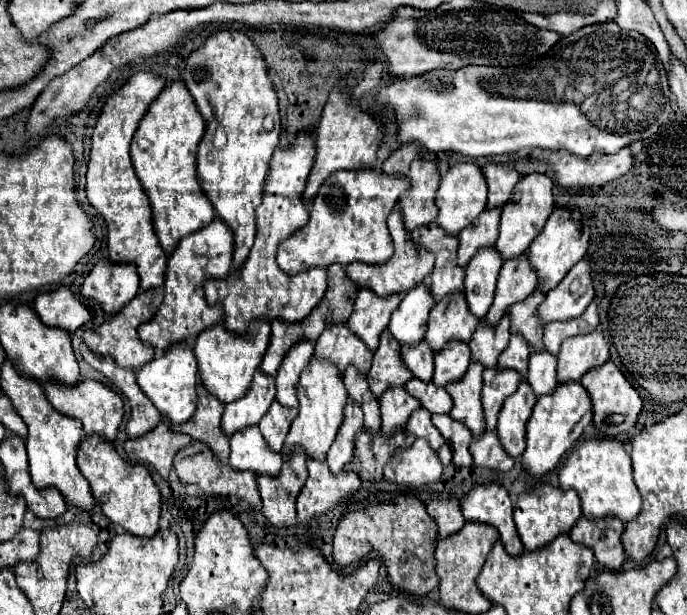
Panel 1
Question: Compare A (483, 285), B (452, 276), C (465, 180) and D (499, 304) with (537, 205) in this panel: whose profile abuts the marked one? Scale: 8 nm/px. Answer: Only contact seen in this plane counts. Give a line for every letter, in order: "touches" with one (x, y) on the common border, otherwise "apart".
A: touches (499, 253)
B: apart
C: apart
D: touches (516, 257)

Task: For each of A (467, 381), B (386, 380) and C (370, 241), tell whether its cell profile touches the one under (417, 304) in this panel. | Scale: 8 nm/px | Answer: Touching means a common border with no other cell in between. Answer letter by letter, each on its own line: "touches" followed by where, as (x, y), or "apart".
A: apart
B: touches (393, 336)
C: apart

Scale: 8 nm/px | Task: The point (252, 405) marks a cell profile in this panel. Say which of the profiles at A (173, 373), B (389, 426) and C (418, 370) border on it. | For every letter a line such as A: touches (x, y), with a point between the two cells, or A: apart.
A: apart
B: apart
C: apart

